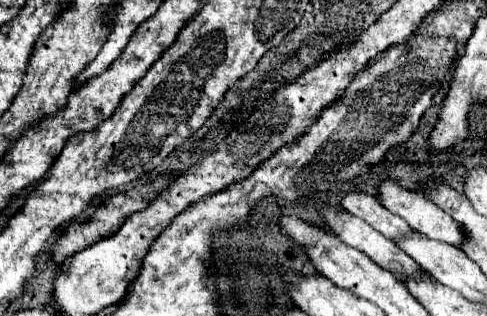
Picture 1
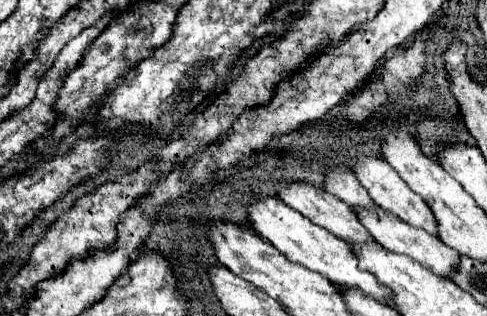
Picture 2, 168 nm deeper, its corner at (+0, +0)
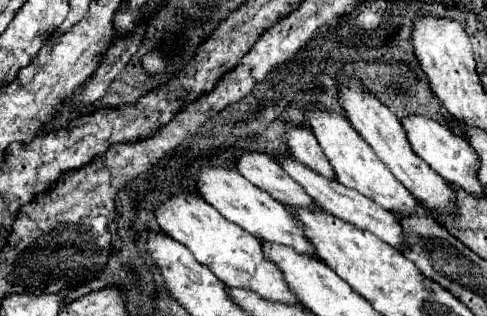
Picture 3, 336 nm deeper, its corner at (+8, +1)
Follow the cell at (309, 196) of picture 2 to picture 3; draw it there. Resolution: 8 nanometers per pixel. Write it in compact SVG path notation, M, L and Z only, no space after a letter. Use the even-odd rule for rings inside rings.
M242 152L236 158L236 170L284 206L316 208L316 204L312 204L312 198L308 198L308 194L300 190L300 184L284 174L284 170L278 168L272 156L264 152Z

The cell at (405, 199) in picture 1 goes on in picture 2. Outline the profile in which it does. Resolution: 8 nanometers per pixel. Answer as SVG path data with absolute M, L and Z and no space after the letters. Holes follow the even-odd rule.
M362 157L356 167L354 173L358 177L358 181L364 185L364 189L368 191L368 195L374 199L374 203L378 207L382 207L384 211L394 213L396 217L400 217L402 221L406 221L412 227L420 227L424 231L428 231L430 235L438 235L438 223L432 217L434 213L430 211L430 207L422 201L422 197L418 193L414 193L404 181L402 177L384 161L384 159L372 159L372 157Z

